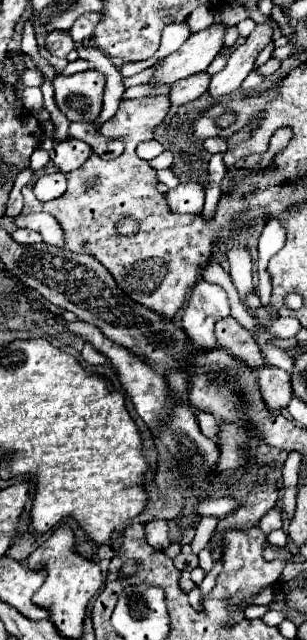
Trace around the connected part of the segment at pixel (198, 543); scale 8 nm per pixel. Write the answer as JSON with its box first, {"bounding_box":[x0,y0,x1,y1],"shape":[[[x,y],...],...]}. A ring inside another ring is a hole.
{"bounding_box":[182,517,218,555],"shape":[[[202,517],[196,527],[196,537],[194,537],[192,545],[182,545],[182,551],[190,551],[190,547],[192,547],[192,553],[198,555],[206,547],[206,543],[210,541],[210,535],[214,533],[216,523],[218,523],[216,517]]]}

